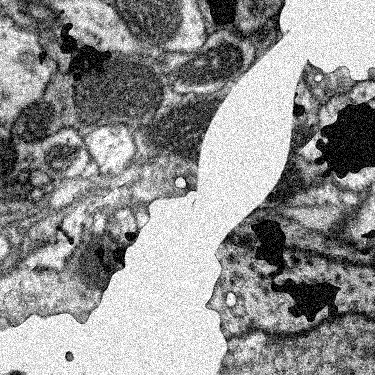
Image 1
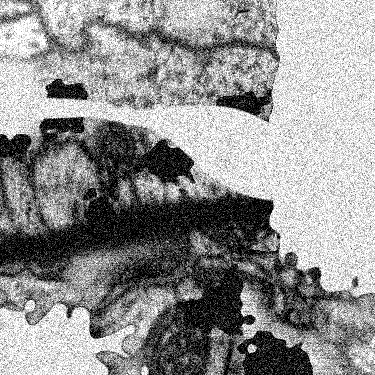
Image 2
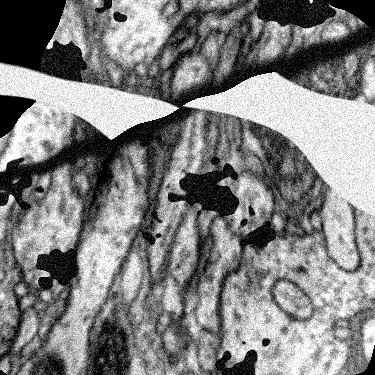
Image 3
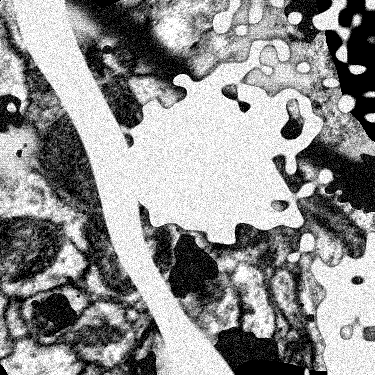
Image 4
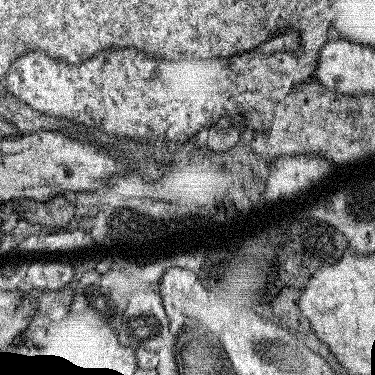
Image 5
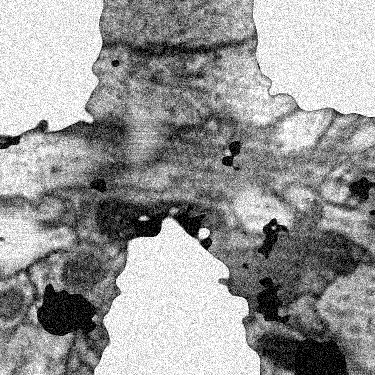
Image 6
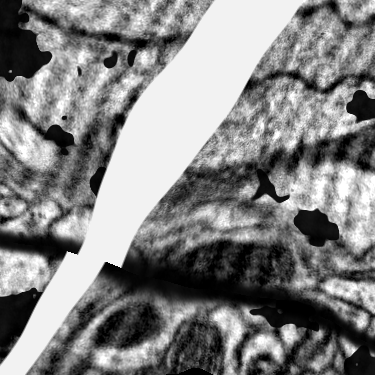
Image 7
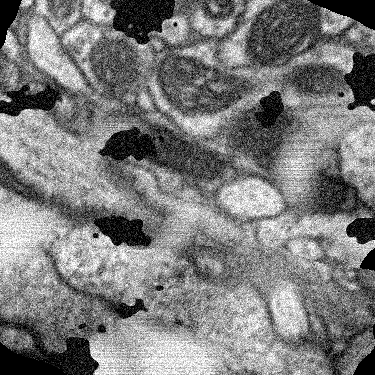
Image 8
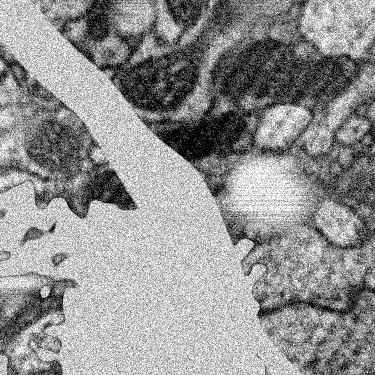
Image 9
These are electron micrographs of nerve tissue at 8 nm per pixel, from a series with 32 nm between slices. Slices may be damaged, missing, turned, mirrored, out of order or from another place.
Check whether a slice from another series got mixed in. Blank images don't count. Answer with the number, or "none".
3

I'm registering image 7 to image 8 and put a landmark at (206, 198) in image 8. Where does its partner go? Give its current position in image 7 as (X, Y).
(150, 251)

